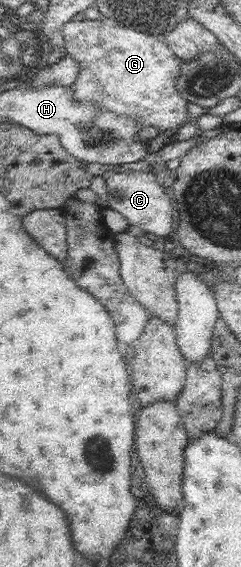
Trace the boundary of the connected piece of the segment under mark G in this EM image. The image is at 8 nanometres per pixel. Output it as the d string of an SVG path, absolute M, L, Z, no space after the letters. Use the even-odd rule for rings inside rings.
M105 17L97 21L87 19L69 21L63 26L62 33L66 54L77 60L80 67L77 81L71 86L75 94L74 99L90 100L94 105L100 105L117 115L134 117L143 128L154 125L160 134L172 129L175 135L186 123L188 101L175 89L175 84L181 74L182 60L173 53L161 37Z

